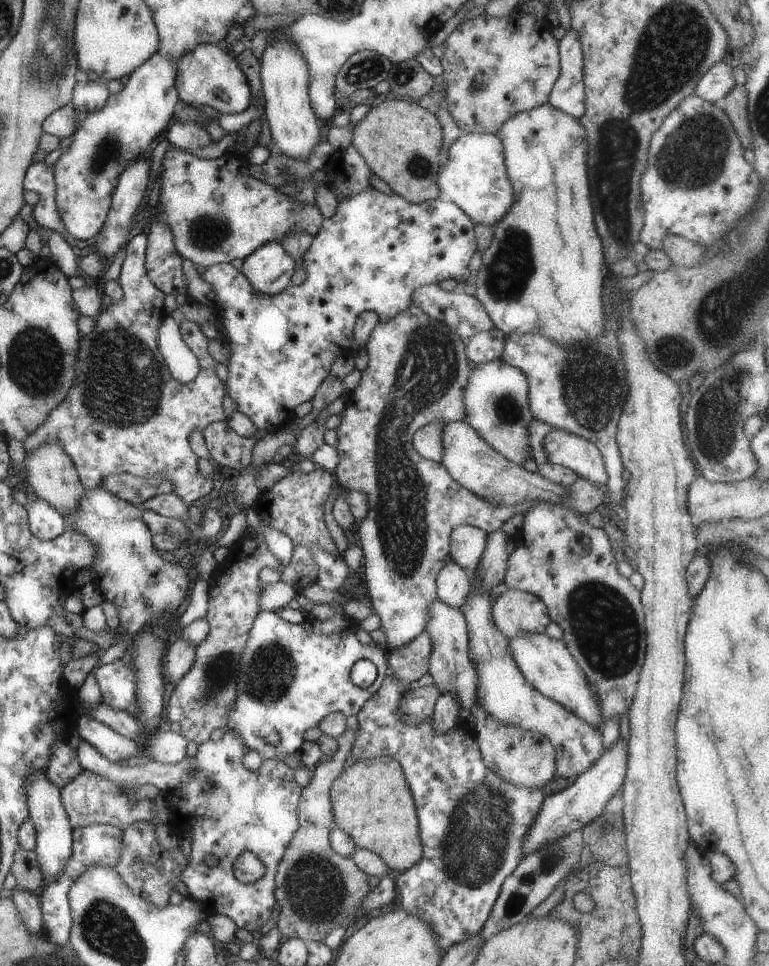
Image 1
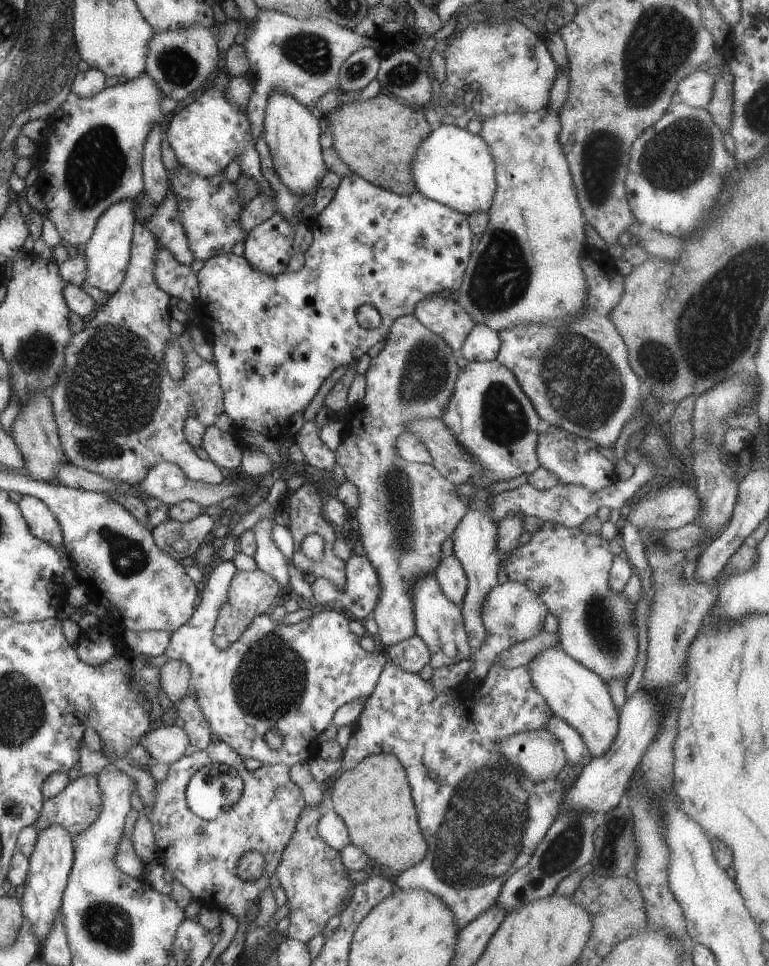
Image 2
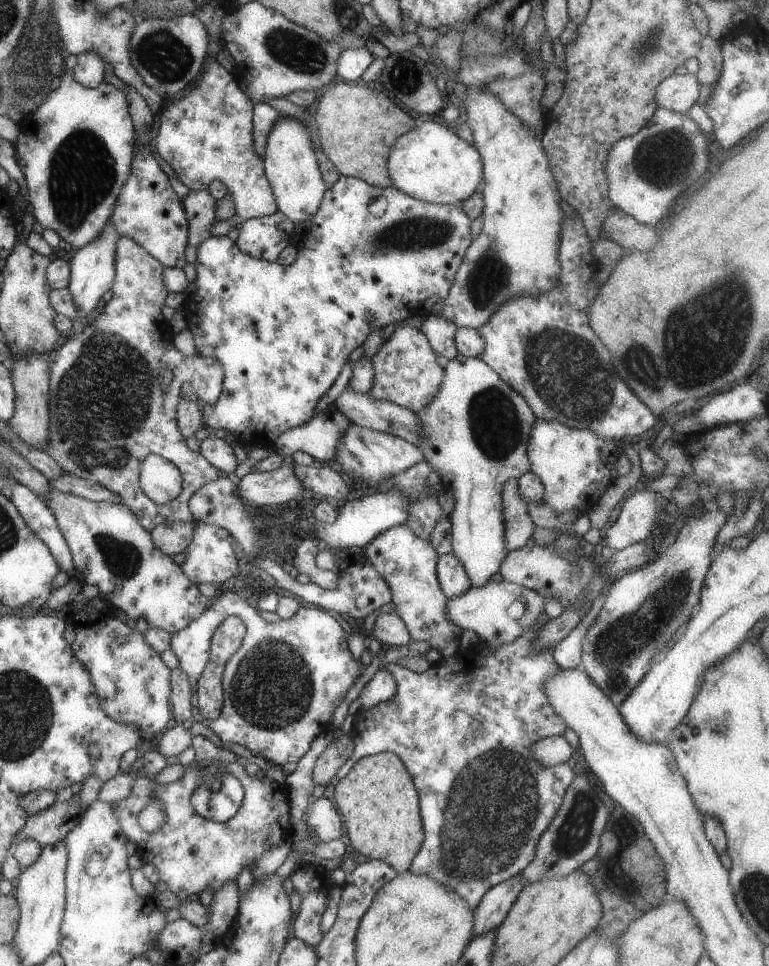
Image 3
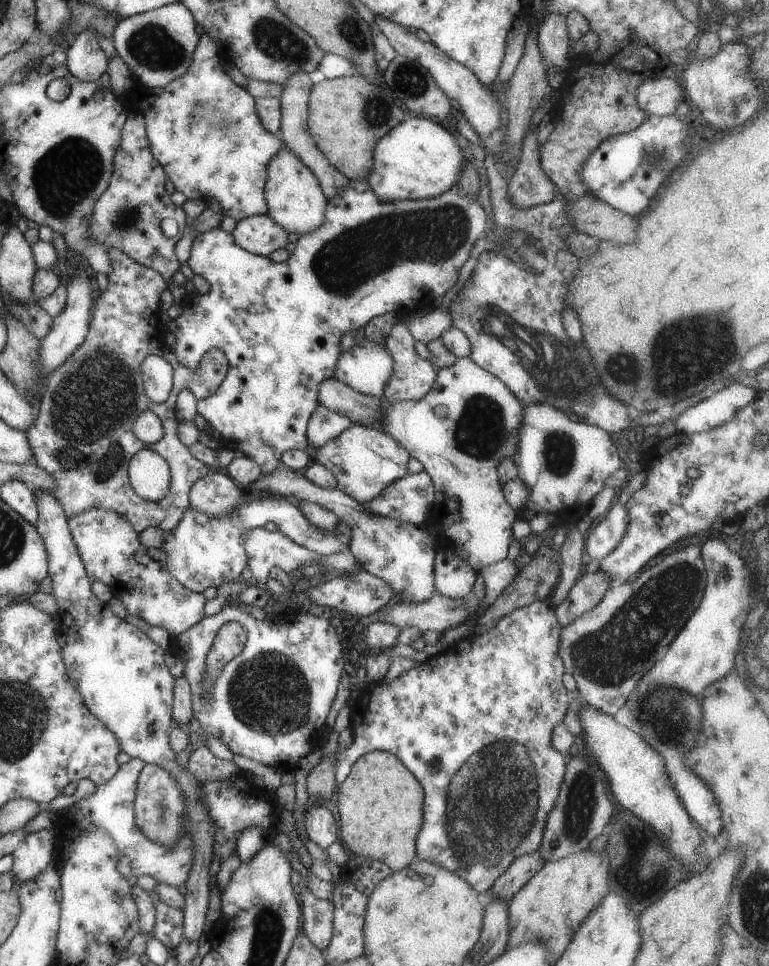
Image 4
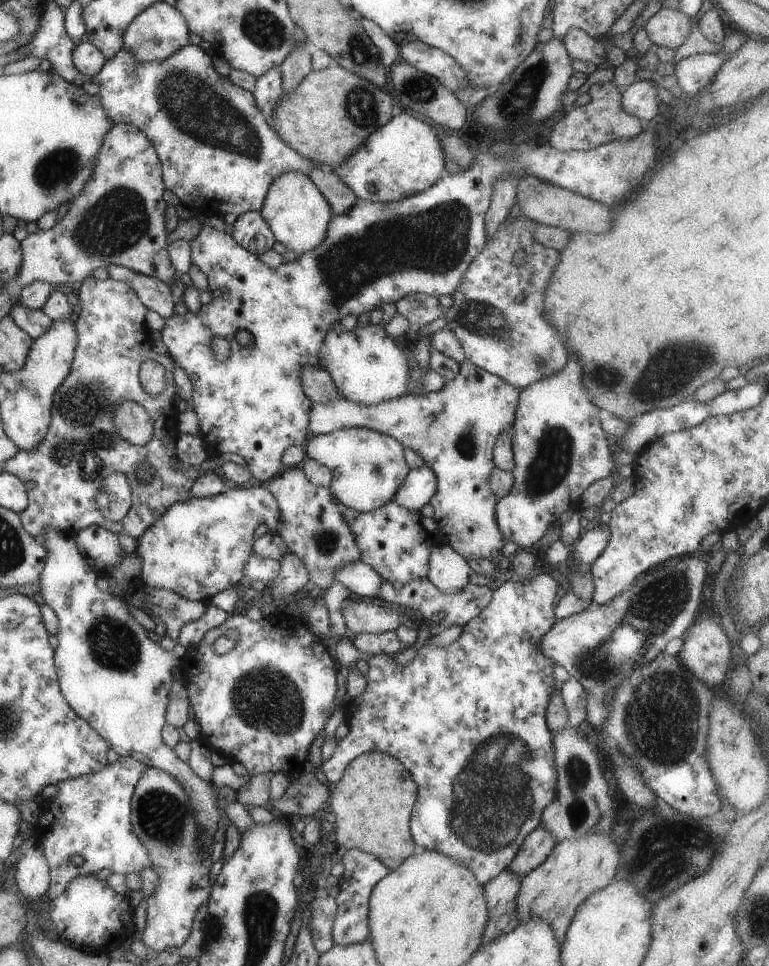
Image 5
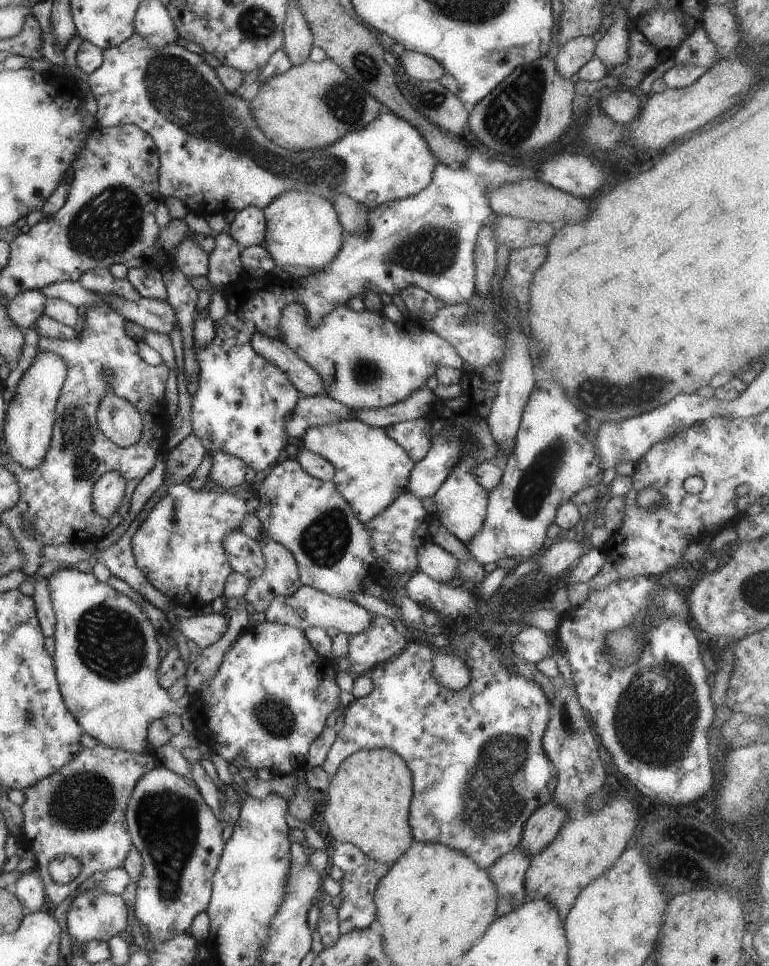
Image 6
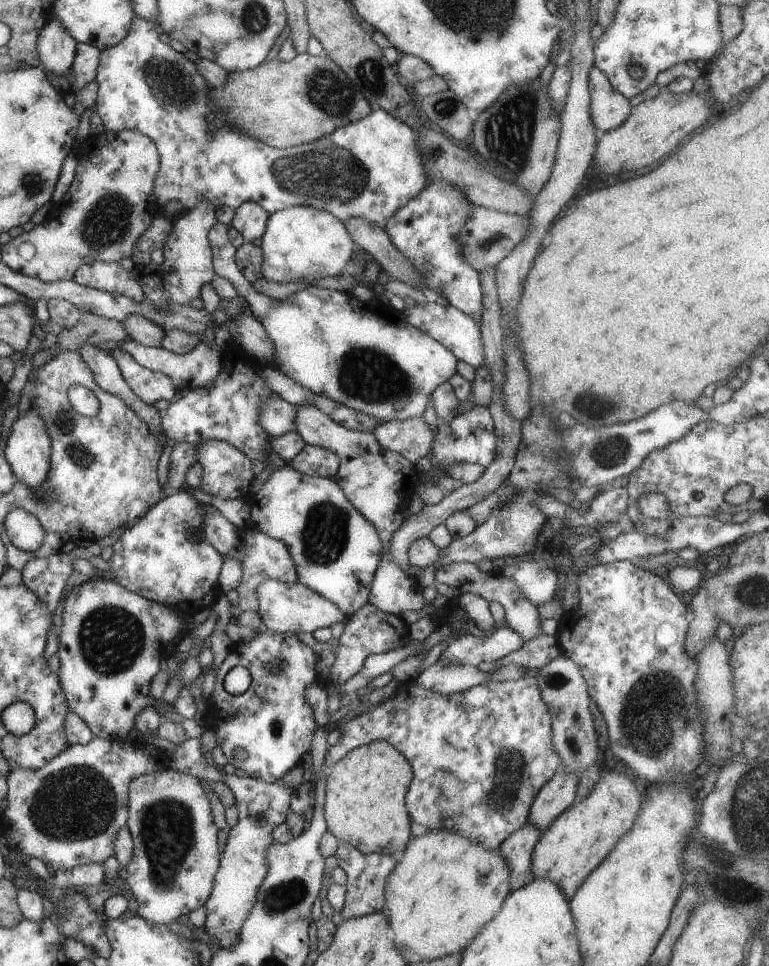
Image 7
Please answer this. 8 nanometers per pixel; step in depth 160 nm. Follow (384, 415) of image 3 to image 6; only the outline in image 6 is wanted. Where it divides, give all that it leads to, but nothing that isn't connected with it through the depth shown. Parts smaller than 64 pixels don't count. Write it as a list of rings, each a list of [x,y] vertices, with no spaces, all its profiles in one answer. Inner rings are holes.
[[[256,332],[249,339],[251,348],[280,368],[293,383],[298,392],[306,397],[323,395],[324,386],[317,372],[303,359],[300,359],[283,341],[270,339],[261,332]]]

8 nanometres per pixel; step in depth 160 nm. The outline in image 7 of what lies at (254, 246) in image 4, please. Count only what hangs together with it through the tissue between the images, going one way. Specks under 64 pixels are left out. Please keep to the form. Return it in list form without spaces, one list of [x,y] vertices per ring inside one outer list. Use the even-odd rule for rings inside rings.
[[[245,201],[234,210],[230,225],[244,241],[251,242],[263,234],[268,215],[258,204]]]

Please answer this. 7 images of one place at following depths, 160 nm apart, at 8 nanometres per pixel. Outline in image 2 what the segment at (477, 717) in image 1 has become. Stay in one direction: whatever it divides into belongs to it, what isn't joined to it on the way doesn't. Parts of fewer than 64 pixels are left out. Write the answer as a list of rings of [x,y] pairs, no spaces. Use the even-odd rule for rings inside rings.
[[[545,730],[511,734],[499,742],[499,750],[511,764],[524,770],[529,780],[556,778],[567,762],[561,744]]]

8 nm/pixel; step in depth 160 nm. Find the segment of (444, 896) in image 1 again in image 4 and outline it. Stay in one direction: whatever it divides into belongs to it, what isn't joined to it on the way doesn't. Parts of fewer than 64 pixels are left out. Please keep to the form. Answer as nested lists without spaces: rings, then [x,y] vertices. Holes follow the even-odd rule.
[[[535,600],[529,605],[515,608],[512,612],[501,616],[493,627],[483,629],[482,632],[474,631],[463,640],[444,648],[438,655],[434,655],[413,666],[408,672],[399,674],[397,678],[385,682],[373,683],[364,691],[364,695],[369,698],[365,710],[361,712],[361,722],[350,722],[349,732],[352,734],[352,742],[347,748],[341,748],[335,752],[333,758],[333,774],[336,785],[339,785],[347,777],[351,764],[355,763],[363,754],[368,751],[384,751],[393,754],[400,762],[415,776],[423,790],[423,805],[421,808],[421,828],[415,838],[415,857],[417,860],[427,860],[431,864],[437,864],[445,868],[447,872],[453,872],[455,876],[461,878],[468,886],[471,886],[477,895],[491,888],[491,884],[507,870],[509,864],[521,856],[538,850],[542,840],[545,816],[553,808],[557,797],[561,780],[565,771],[566,756],[560,754],[551,746],[551,730],[562,723],[570,704],[571,688],[562,684],[564,667],[558,656],[558,641],[560,636],[560,625],[552,605],[548,601]]]

